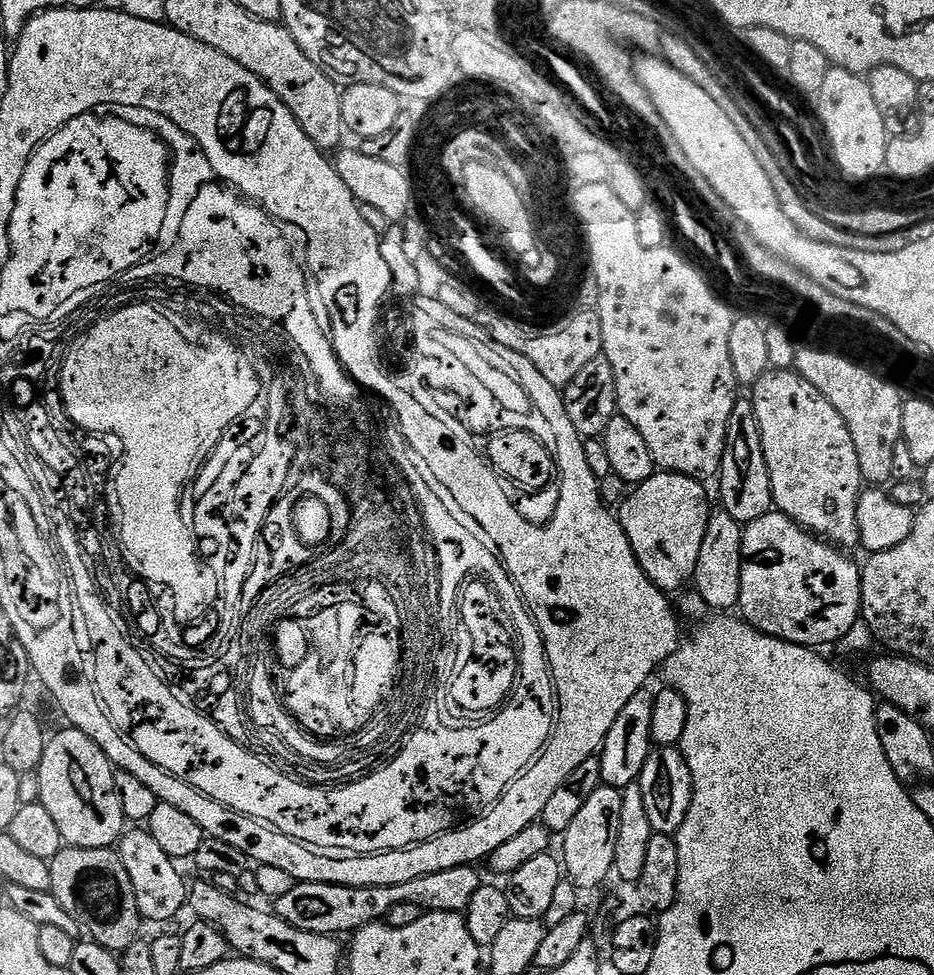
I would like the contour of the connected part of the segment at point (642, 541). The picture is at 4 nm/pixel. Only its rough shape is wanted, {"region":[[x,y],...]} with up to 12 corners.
{"region":[[657,471],[618,519],[663,592],[693,583],[710,515],[701,481]]}

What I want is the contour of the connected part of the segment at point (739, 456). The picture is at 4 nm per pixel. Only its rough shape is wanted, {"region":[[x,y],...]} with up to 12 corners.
{"region":[[737,399],[720,463],[723,511],[742,526],[773,511],[751,399]]}

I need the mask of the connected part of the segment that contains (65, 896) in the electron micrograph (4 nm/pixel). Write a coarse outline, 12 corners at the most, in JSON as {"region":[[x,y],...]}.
{"region":[[65,847],[51,894],[91,943],[141,939],[119,851]]}

